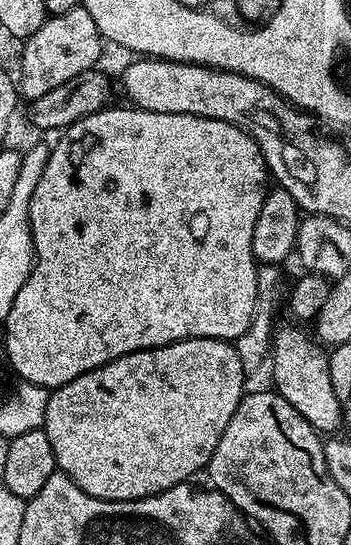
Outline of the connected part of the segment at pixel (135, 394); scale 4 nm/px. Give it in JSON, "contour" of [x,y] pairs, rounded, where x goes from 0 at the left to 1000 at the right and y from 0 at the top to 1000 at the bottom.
{"contour":[[[544,620],[476,635],[396,642],[350,657],[328,657],[248,686],[225,686],[225,694],[148,714],[134,727],[123,783],[134,796],[134,811],[145,811],[145,826],[165,861],[179,870],[191,870],[191,877],[202,877],[202,884],[214,884],[225,899],[285,917],[405,917],[501,888],[524,888],[550,877],[570,859],[575,864],[593,853],[601,833],[613,833],[613,818],[624,818],[624,804],[635,804],[635,789],[647,789],[647,774],[658,774],[658,760],[670,760],[687,728],[701,725],[698,690],[704,690],[704,677],[692,672],[672,637],[650,624],[613,620]]]}

